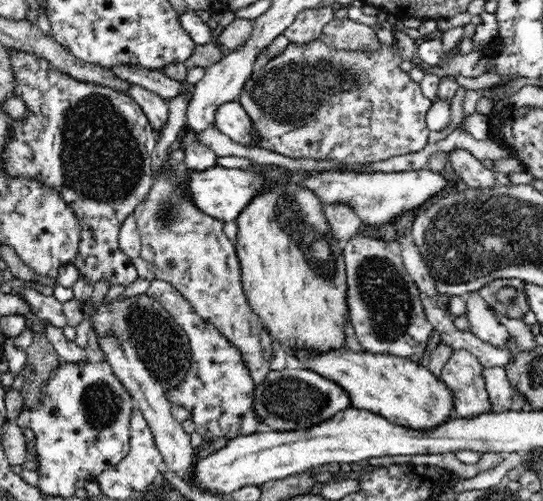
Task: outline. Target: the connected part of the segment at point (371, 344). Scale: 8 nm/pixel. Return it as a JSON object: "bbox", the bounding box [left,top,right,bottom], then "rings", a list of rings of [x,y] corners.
{"bbox":[343,234,435,357],"rings":[[[359,234],[347,241],[343,251],[347,271],[348,305],[350,305],[351,325],[358,342],[369,353],[388,353],[397,357],[419,356],[429,345],[429,339],[435,330],[428,320],[422,303],[422,292],[415,286],[413,279],[405,270],[403,258],[395,248],[383,240],[364,237]]]}

